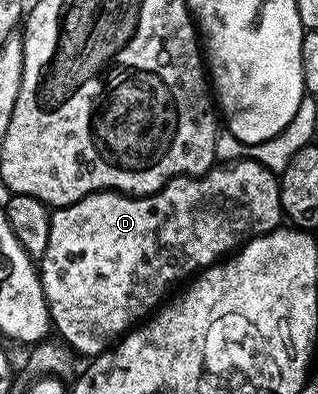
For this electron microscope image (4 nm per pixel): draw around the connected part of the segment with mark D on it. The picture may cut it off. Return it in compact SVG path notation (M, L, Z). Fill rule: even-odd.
M244 158L232 165L214 165L200 177L181 175L171 179L153 195L97 191L71 205L56 208L51 214L47 253L39 260L52 330L61 334L60 342L70 352L78 351L84 357L92 357L108 351L134 324L144 320L180 279L196 276L224 260L246 240L282 226L280 188L274 172L256 159Z

